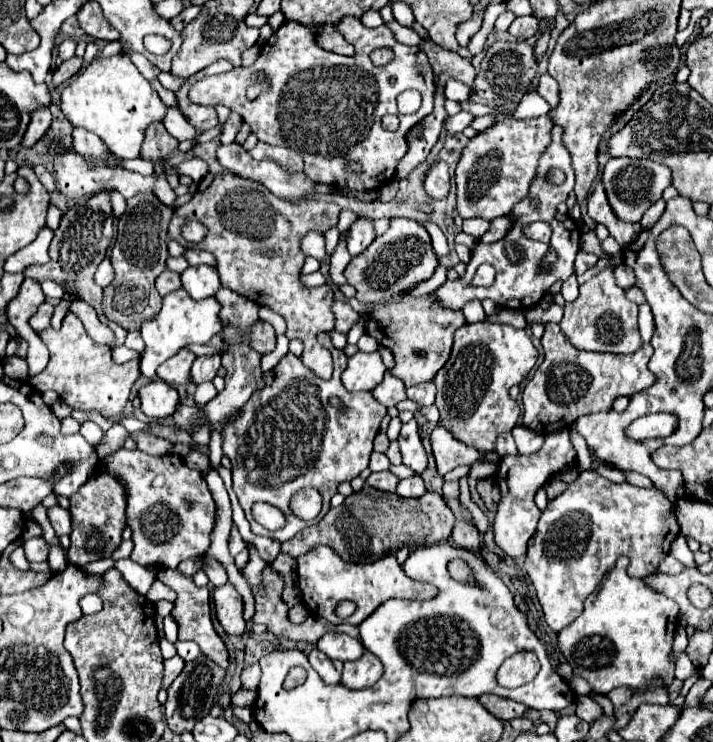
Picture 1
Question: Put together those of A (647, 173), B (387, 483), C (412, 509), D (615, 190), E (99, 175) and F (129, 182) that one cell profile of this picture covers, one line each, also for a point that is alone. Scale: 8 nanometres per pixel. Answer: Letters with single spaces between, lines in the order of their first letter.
A D
B
C
E F

